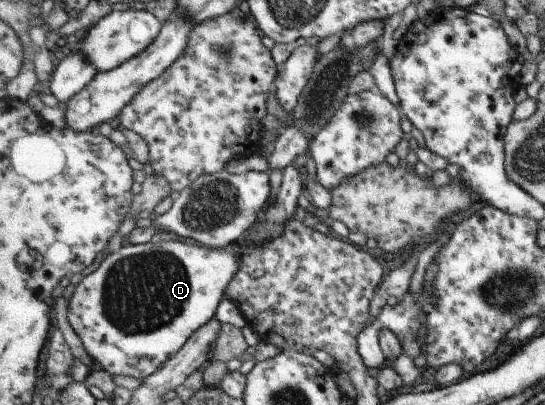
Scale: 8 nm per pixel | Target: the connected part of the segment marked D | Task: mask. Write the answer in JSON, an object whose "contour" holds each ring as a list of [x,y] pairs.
{"contour":[[[297,160],[291,165],[288,165],[284,169],[284,176],[282,177],[282,183],[280,186],[280,191],[275,198],[268,205],[266,210],[261,213],[261,216],[255,223],[253,223],[253,228],[249,229],[248,233],[245,233],[244,237],[241,237],[240,241],[235,241],[231,245],[221,249],[211,249],[202,245],[192,245],[192,243],[185,243],[185,241],[177,241],[177,239],[169,241],[159,241],[156,243],[147,242],[146,244],[129,244],[122,246],[120,250],[110,253],[107,257],[98,265],[98,268],[85,276],[80,283],[76,286],[75,292],[68,301],[68,312],[67,318],[69,320],[70,326],[79,339],[82,341],[85,351],[89,354],[89,357],[93,361],[97,361],[101,365],[102,369],[111,373],[112,376],[133,376],[141,380],[151,377],[153,373],[159,371],[170,357],[176,356],[177,353],[181,351],[181,348],[191,339],[191,336],[203,325],[208,324],[215,317],[217,313],[217,307],[221,305],[223,297],[225,297],[228,291],[229,284],[232,283],[233,279],[237,275],[239,269],[241,269],[241,261],[244,260],[245,253],[249,253],[251,249],[255,249],[257,245],[265,243],[265,241],[273,241],[277,237],[281,237],[285,233],[285,225],[289,225],[289,221],[293,221],[293,213],[295,209],[299,206],[297,201],[303,193],[303,165],[302,161]]]}

